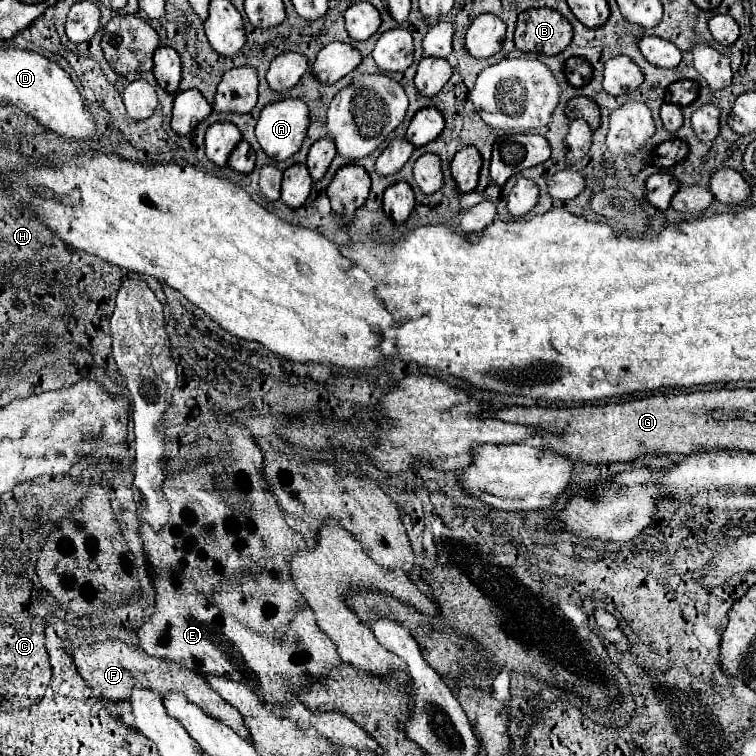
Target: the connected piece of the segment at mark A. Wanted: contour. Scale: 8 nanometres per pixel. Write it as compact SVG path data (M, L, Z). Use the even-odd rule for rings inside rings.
M281 100L261 110L255 136L263 152L279 162L299 152L307 126L309 110L303 100Z

